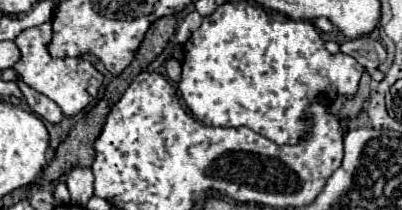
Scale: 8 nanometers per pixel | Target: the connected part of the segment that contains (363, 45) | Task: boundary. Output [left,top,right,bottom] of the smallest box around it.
[340,36,386,72]

